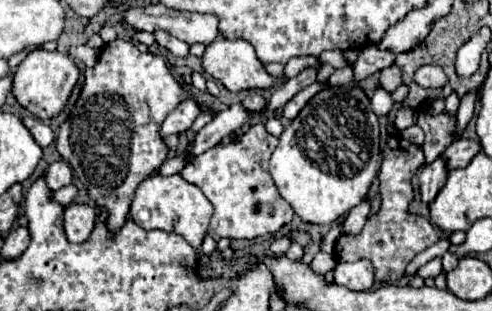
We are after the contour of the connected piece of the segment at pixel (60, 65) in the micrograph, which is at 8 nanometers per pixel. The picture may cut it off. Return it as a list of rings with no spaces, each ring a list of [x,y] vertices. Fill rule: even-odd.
[[[35,50],[35,52],[27,54],[25,60],[17,66],[17,70],[13,74],[13,90],[11,92],[17,98],[17,102],[23,108],[27,108],[31,114],[35,114],[41,120],[49,120],[63,110],[77,80],[79,80],[79,68],[75,66],[75,62],[69,54]]]

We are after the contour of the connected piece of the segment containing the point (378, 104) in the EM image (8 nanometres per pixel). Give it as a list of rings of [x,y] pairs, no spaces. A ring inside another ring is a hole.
[[[383,88],[375,90],[375,94],[373,94],[373,98],[371,98],[371,110],[375,112],[375,116],[377,116],[377,118],[387,116],[387,114],[391,112],[391,108],[393,108],[391,96],[389,96]]]

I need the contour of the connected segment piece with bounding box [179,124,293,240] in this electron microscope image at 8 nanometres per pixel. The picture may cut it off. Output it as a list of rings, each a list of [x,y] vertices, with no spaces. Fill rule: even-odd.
[[[263,124],[251,126],[237,142],[227,146],[213,146],[211,150],[195,156],[179,172],[179,176],[195,184],[207,200],[213,204],[213,218],[209,224],[209,236],[219,238],[257,238],[263,234],[275,234],[281,226],[289,224],[293,214],[291,206],[279,196],[279,190],[269,174],[269,158],[279,140],[267,134]]]

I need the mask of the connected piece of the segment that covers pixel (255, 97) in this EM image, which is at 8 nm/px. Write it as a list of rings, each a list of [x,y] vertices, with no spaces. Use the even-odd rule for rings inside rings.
[[[251,92],[249,96],[245,96],[245,100],[243,100],[243,106],[247,108],[247,110],[259,112],[266,105],[265,99],[262,95],[257,92]]]

